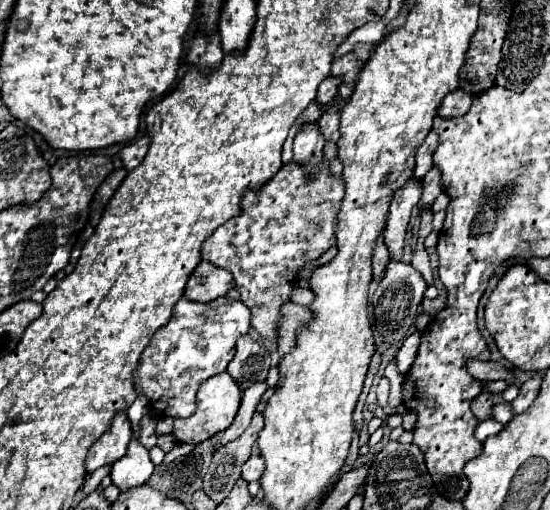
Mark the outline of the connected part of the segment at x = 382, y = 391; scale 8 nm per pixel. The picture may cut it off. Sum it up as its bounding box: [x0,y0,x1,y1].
[377,379,395,415]

